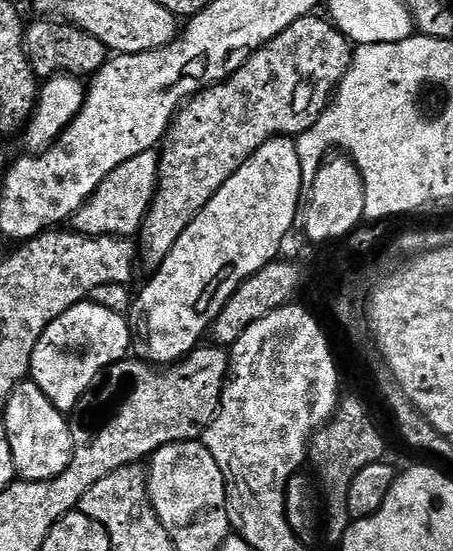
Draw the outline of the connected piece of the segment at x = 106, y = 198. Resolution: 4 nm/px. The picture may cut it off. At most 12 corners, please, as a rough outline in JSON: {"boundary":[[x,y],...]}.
{"boundary":[[157,151],[128,158],[73,217],[134,238],[158,195]]}

